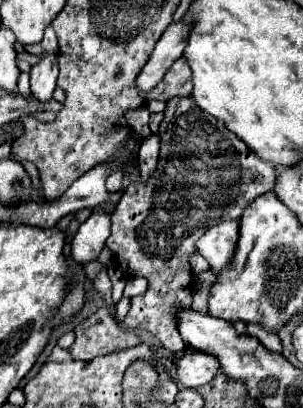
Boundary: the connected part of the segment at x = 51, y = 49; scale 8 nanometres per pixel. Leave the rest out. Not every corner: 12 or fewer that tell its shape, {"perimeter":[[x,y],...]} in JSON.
{"perimeter":[[52,27],[44,31],[42,41],[28,45],[26,51],[38,57],[58,53],[58,37]]}

